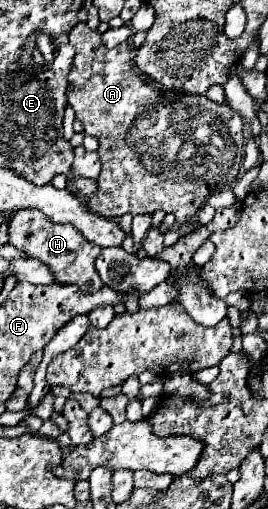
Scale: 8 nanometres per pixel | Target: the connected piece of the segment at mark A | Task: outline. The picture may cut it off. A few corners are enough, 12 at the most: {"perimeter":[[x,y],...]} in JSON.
{"perimeter":[[84,22],[66,100],[104,218],[188,222],[242,174],[242,116],[146,84]]}

